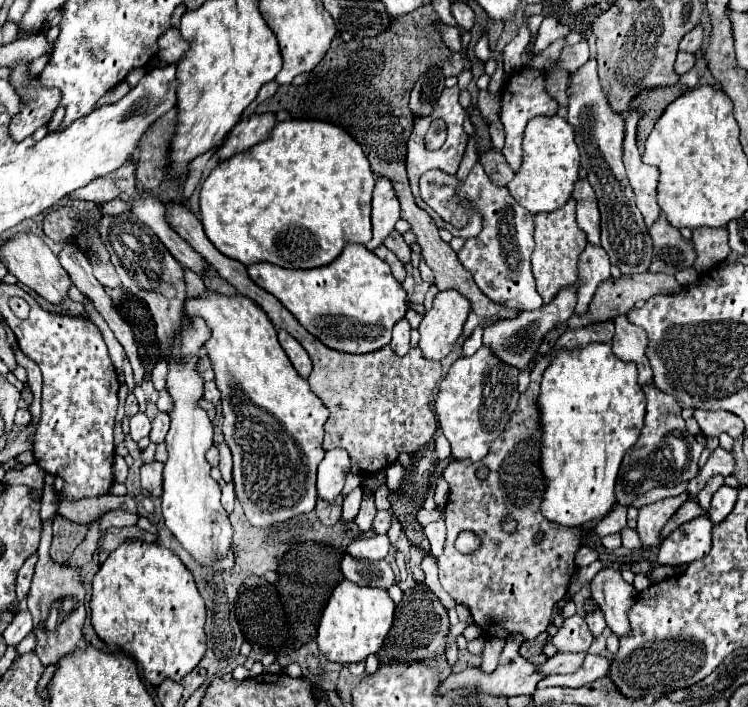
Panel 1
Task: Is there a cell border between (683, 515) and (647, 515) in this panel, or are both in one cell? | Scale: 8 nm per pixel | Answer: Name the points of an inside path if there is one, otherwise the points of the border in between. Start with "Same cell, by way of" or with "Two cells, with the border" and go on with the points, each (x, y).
Two cells, with the border (661, 539), (662, 530), (668, 523), (668, 520), (689, 499)

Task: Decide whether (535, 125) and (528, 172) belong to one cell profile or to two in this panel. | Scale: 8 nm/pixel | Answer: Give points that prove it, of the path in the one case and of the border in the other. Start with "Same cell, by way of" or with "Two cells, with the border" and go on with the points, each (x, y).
Same cell, by way of (542, 156)

